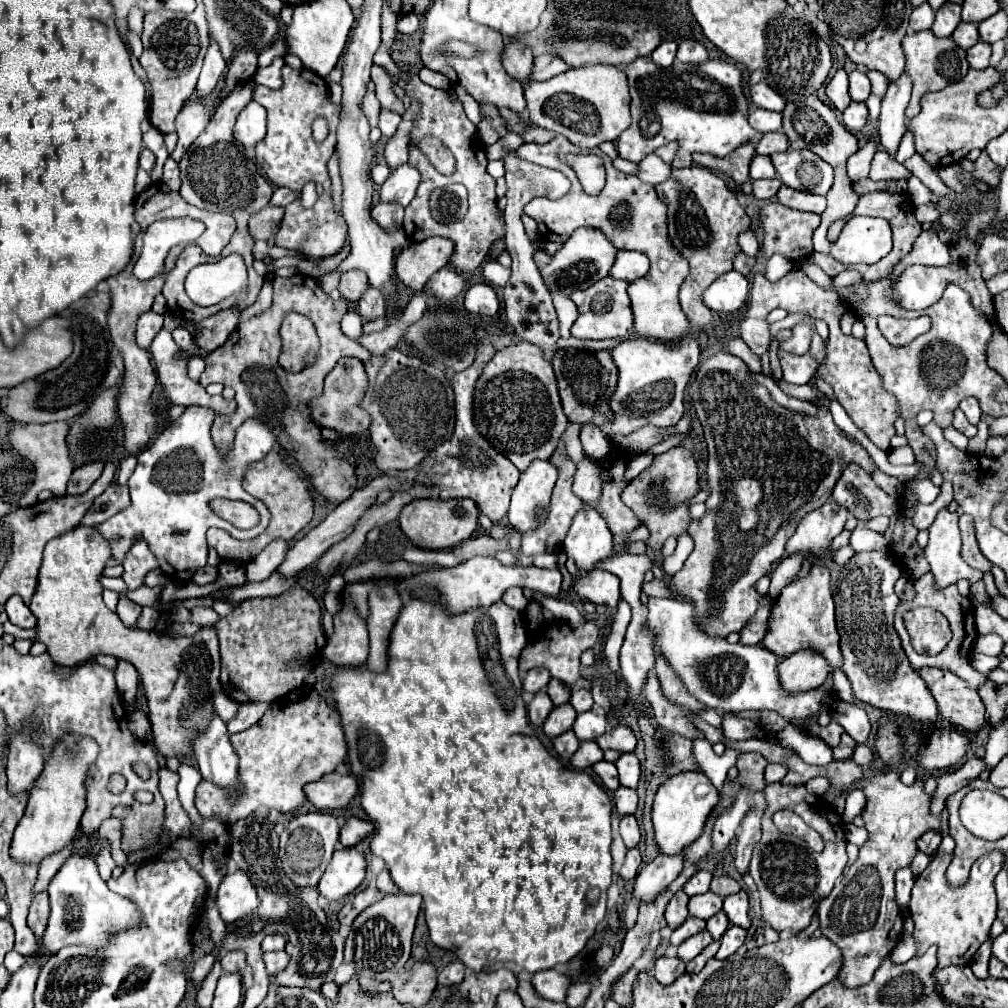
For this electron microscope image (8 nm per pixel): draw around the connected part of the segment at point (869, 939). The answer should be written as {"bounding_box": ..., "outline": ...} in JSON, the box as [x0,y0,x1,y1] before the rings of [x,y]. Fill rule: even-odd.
{"bounding_box":[816,768,940,988],"outline":[[[880,768],[874,776],[862,780],[862,790],[866,794],[862,818],[866,822],[868,840],[860,846],[858,860],[844,872],[842,886],[822,898],[816,908],[822,934],[842,950],[844,962],[838,980],[846,988],[868,984],[900,940],[900,934],[896,936],[892,932],[900,918],[900,908],[894,898],[894,874],[898,868],[910,866],[918,852],[916,838],[928,830],[940,830],[940,818],[930,814],[930,796],[922,786],[922,780],[916,780],[912,786],[902,784],[900,774],[892,768]]]}

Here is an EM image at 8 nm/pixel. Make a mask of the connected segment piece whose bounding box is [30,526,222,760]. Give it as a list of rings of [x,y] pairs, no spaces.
[[[78,528],[70,534],[54,538],[46,544],[38,588],[32,598],[30,610],[36,616],[36,638],[48,646],[48,652],[54,662],[60,666],[76,666],[86,660],[92,660],[96,654],[110,654],[118,660],[126,660],[134,664],[148,700],[148,716],[152,722],[152,744],[158,754],[164,758],[194,758],[194,738],[198,738],[198,730],[206,726],[206,718],[214,714],[214,694],[222,692],[220,686],[220,652],[218,652],[218,636],[212,626],[204,626],[198,634],[190,638],[172,638],[168,634],[158,634],[154,630],[130,630],[126,628],[118,614],[106,608],[102,600],[102,570],[106,562],[112,558],[110,542],[96,528]]]

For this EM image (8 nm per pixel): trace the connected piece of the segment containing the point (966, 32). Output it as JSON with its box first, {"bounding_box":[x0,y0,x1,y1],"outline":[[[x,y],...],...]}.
{"bounding_box":[952,22,980,50],"outline":[[[960,22],[956,26],[956,30],[952,32],[952,40],[962,48],[962,50],[968,50],[970,46],[974,46],[980,36],[978,36],[978,30],[976,30],[976,24],[970,24],[970,22]]]}

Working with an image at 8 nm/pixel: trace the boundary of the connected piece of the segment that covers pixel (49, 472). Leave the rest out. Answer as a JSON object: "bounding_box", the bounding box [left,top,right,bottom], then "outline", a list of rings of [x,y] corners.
{"bounding_box":[8,422,74,506],"outline":[[[10,422],[10,430],[8,430],[8,440],[12,444],[12,448],[28,462],[34,464],[34,482],[30,486],[30,490],[20,498],[20,506],[32,506],[34,502],[38,502],[38,494],[42,490],[52,490],[54,496],[66,496],[66,484],[68,478],[74,470],[70,458],[68,458],[68,446],[66,446],[66,436],[68,436],[68,424],[66,422],[52,422],[52,424],[18,424],[18,422]]]}

